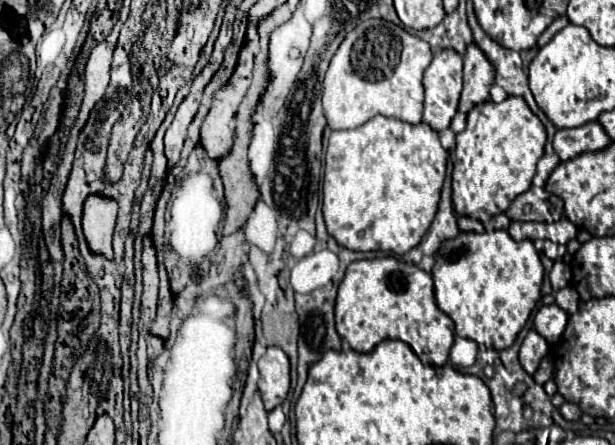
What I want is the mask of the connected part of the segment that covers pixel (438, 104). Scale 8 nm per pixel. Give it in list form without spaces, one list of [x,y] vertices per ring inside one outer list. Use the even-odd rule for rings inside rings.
[[[453,49],[441,51],[433,57],[431,65],[425,69],[425,109],[423,123],[431,125],[435,131],[445,131],[457,113],[461,89],[463,89],[463,59]]]

